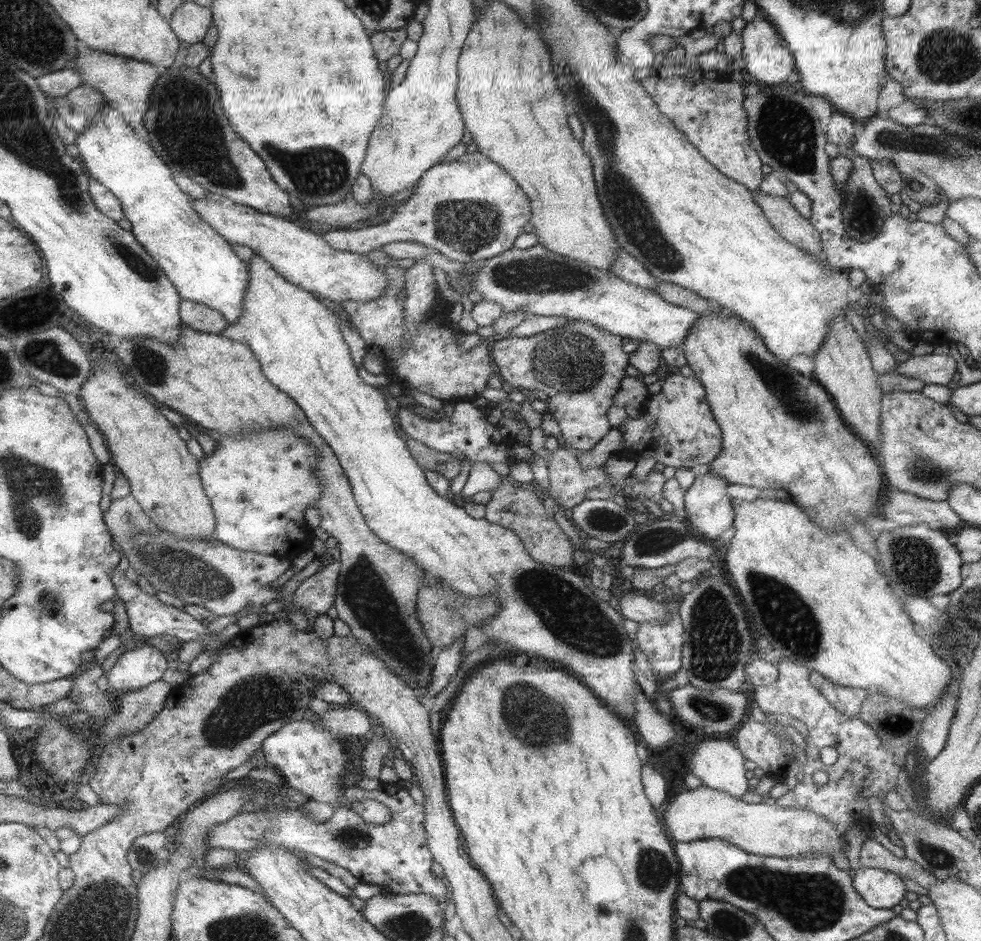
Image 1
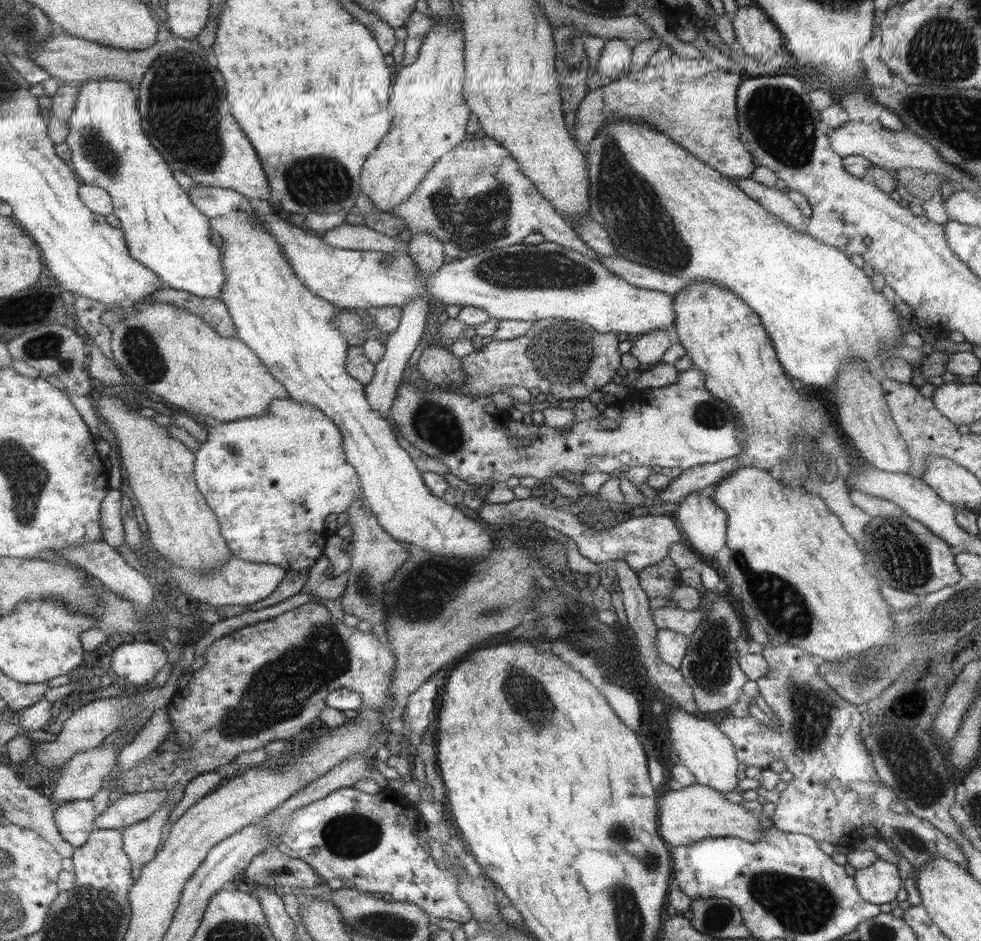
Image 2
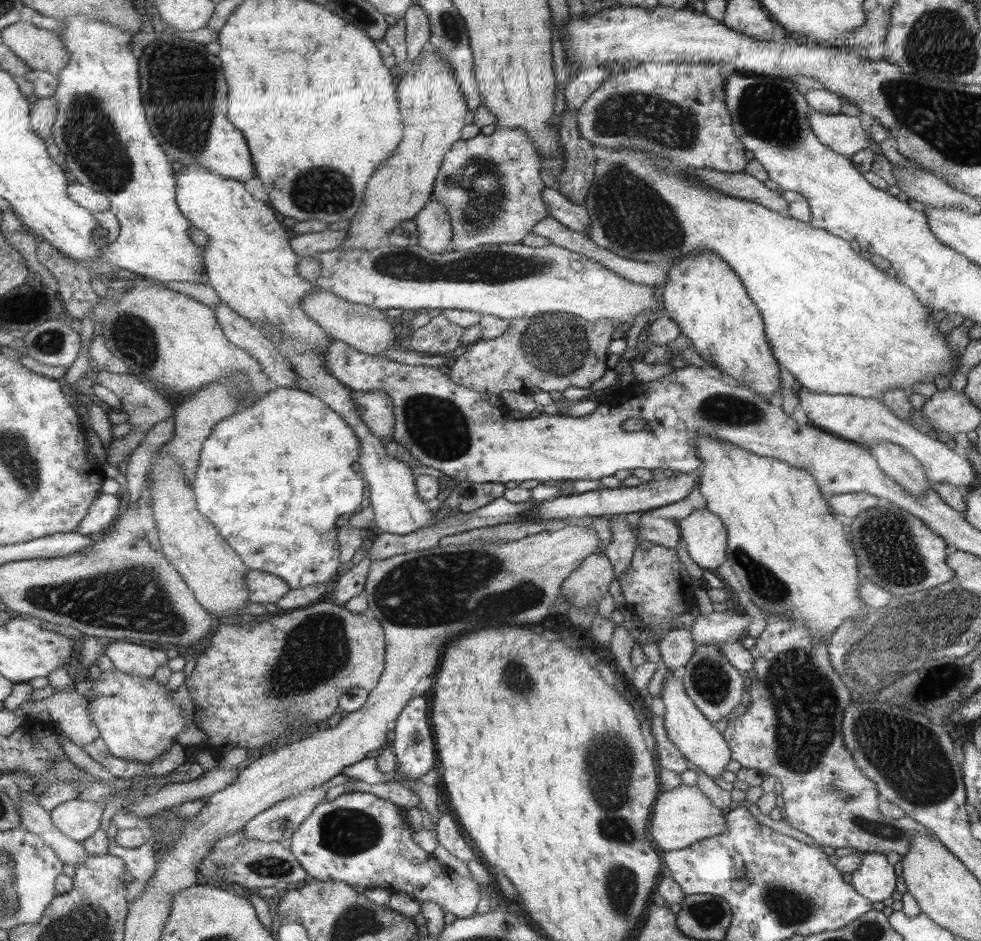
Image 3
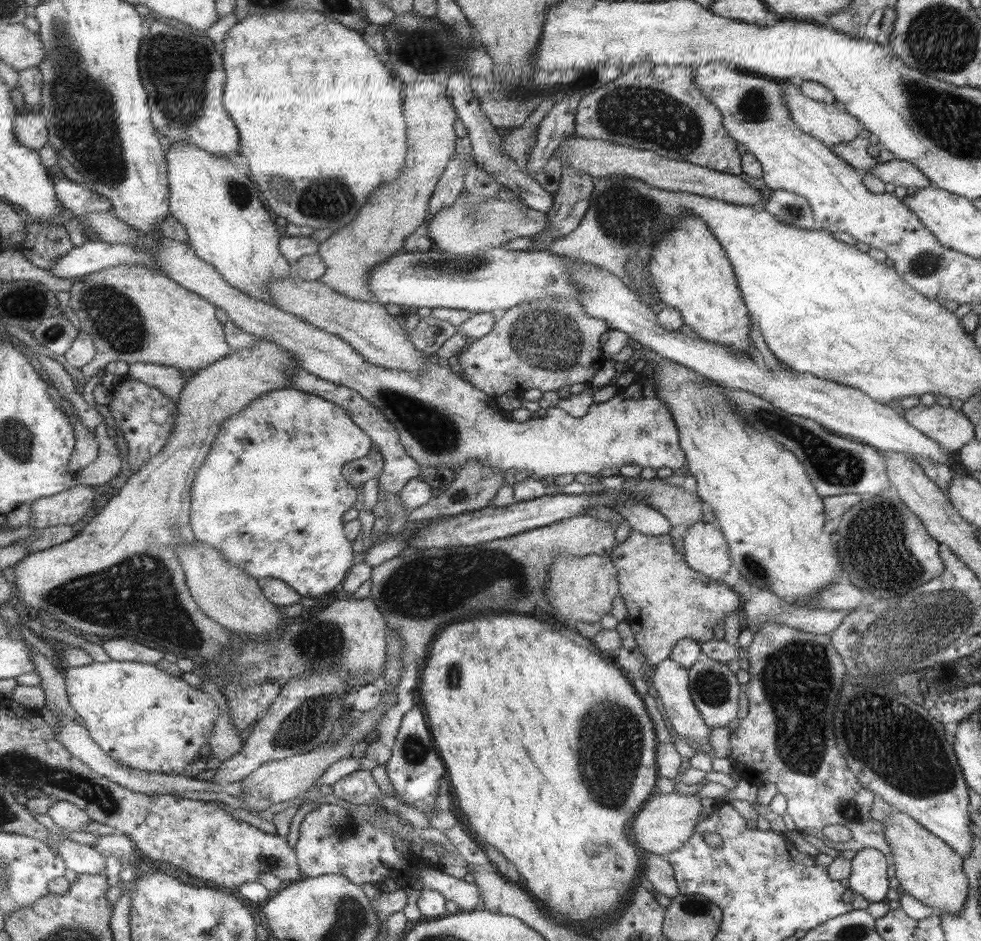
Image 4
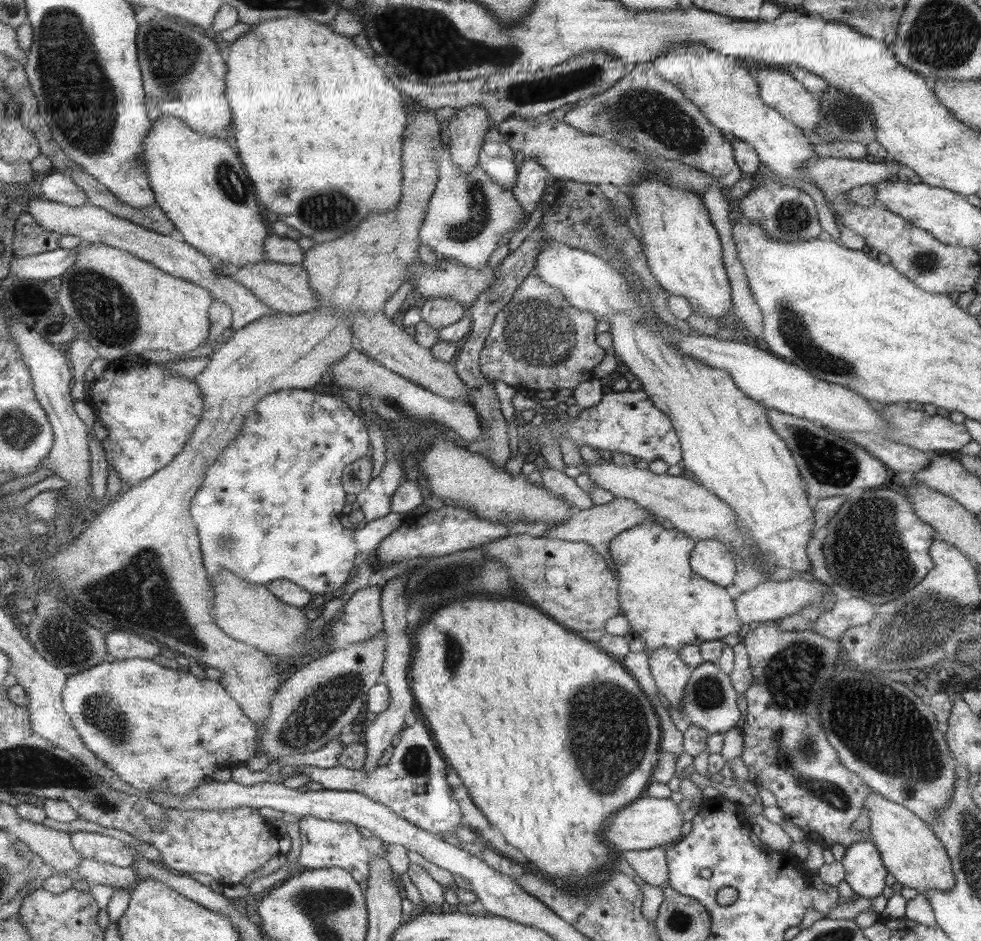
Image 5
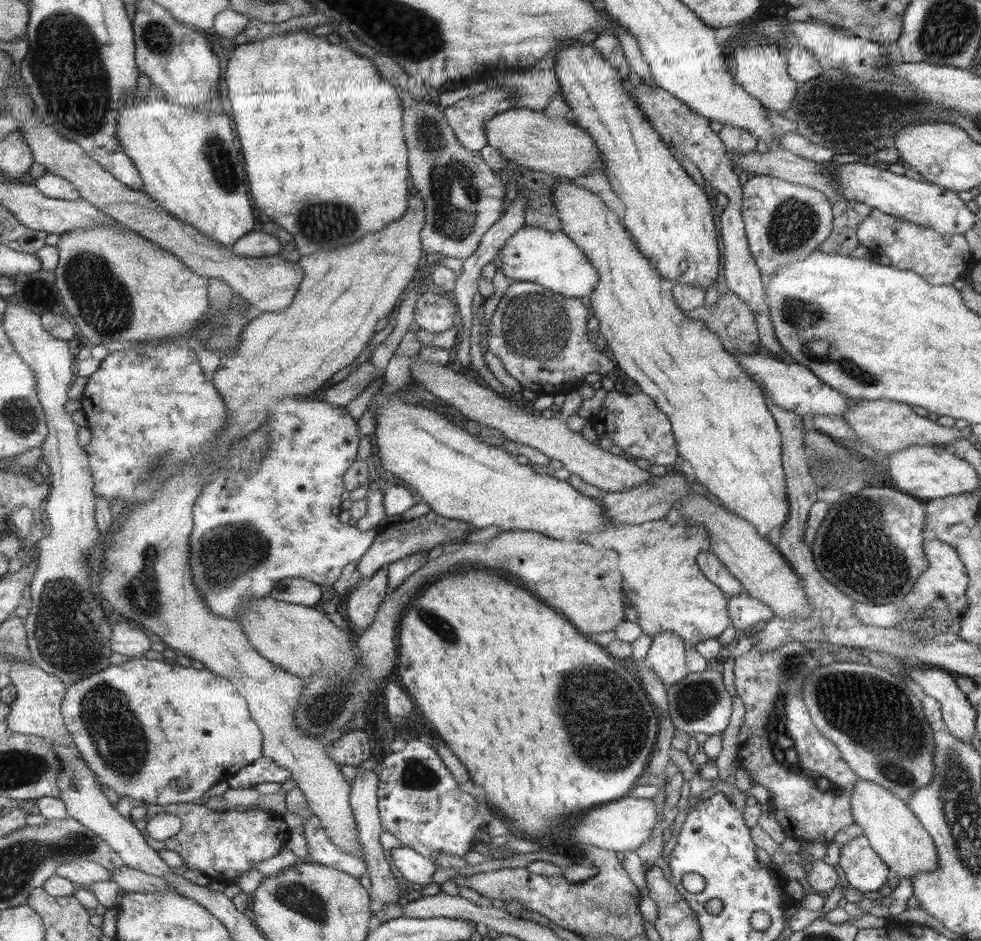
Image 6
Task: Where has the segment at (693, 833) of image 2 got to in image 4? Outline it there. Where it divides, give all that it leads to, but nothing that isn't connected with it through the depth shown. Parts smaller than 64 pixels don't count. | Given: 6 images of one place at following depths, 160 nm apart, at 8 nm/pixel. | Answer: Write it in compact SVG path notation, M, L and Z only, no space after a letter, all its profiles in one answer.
M676 791L671 794L655 794L641 810L635 813L631 819L628 834L632 841L643 852L650 852L663 856L664 853L681 849L682 846L693 836L697 816L700 814L699 798L694 795L682 795Z

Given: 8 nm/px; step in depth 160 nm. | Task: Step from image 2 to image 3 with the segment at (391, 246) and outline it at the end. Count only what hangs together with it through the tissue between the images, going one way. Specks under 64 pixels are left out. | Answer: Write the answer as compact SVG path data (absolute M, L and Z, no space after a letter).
M325 228L316 233L294 237L290 239L290 243L299 257L311 257L315 256L315 253L325 253L339 248L345 235L345 231Z

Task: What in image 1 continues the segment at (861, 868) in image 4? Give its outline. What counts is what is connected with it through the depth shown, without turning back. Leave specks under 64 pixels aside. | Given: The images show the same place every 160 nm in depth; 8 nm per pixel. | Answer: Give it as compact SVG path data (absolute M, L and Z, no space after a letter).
M863 866L855 870L854 888L875 909L890 909L905 892L897 874Z

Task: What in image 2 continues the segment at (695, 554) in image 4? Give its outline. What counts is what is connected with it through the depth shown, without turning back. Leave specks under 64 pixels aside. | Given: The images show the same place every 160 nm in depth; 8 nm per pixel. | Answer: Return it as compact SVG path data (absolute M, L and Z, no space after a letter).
M692 492L678 503L676 511L675 526L699 558L713 558L725 546L725 514L711 498Z

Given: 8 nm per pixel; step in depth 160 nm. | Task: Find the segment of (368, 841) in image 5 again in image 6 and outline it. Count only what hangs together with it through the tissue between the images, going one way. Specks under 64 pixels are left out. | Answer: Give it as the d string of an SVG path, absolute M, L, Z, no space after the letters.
M311 815L307 819L302 831L307 842L307 852L309 852L305 857L306 861L333 867L345 874L355 875L355 878L360 877L366 871L363 859L347 854L329 842L316 816Z

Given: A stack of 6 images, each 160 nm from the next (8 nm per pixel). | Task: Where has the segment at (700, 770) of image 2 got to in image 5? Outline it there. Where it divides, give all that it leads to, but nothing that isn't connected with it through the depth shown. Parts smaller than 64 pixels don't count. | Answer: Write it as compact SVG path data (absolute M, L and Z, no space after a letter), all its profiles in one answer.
M659 648L648 652L648 666L658 693L680 711L683 687L690 679L692 670L682 661L676 650Z

